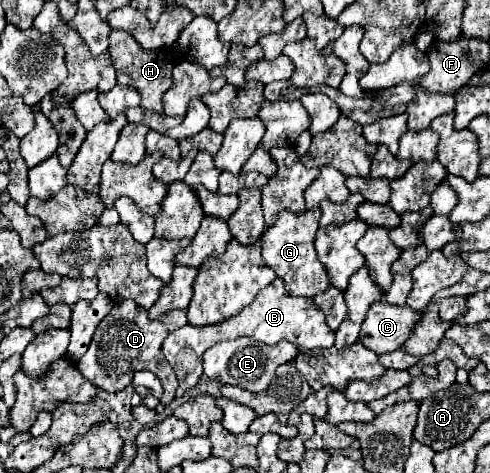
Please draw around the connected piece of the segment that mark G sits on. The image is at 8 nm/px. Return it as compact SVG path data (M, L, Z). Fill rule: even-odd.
M319 209L305 211L301 215L293 215L291 211L281 211L277 223L269 227L263 235L263 259L267 265L275 269L277 277L285 281L285 287L291 295L315 297L317 293L325 291L325 287L329 287L325 265L317 259L313 247L315 233L319 229L319 217L321 217Z

